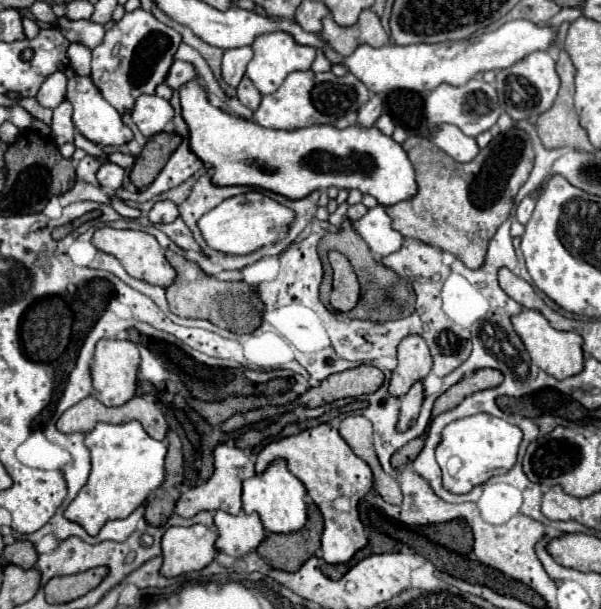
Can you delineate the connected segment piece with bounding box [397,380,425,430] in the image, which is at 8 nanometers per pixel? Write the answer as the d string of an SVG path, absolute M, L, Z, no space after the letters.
M421 380L415 382L415 386L411 386L411 390L401 398L401 416L399 416L399 430L407 430L409 426L415 424L419 410L421 410L421 402L425 398L423 392L423 384Z

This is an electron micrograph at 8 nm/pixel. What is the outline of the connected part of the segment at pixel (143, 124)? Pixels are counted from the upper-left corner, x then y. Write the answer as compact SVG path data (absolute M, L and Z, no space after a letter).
M141 94L135 100L135 106L131 110L131 118L141 130L145 138L151 138L153 134L163 132L165 124L173 120L173 108L165 98L159 98L155 94Z

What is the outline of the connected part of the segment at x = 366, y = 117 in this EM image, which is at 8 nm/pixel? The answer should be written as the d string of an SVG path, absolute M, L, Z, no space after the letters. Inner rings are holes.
M371 96L371 100L367 104L363 104L359 110L359 124L365 128L371 128L377 122L377 118L381 116L381 112L383 112L383 98Z

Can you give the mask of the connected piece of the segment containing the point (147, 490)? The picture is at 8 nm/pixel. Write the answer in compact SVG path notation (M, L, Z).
M139 422L127 424L97 424L93 432L85 434L85 446L91 450L91 474L77 498L67 506L65 518L77 522L87 534L99 534L107 520L127 518L137 510L147 496L165 480L165 444L153 440Z

